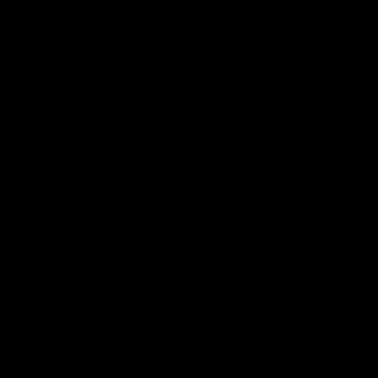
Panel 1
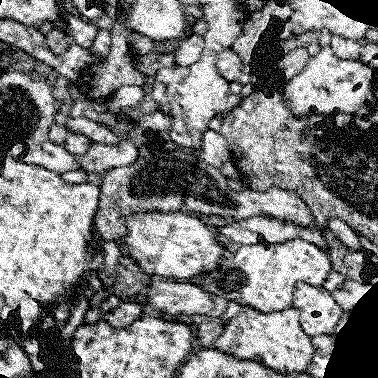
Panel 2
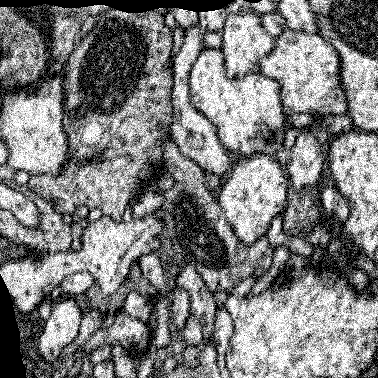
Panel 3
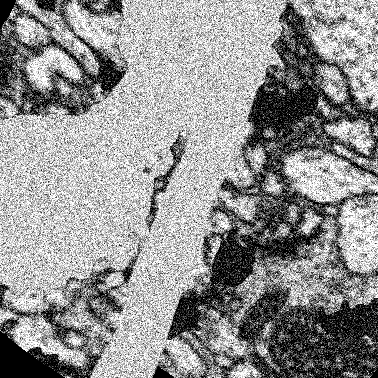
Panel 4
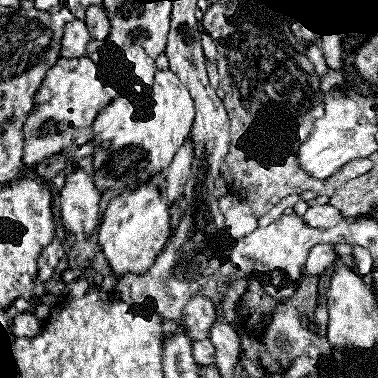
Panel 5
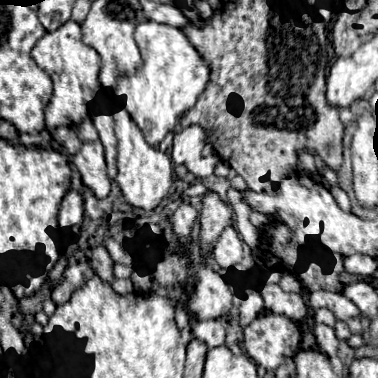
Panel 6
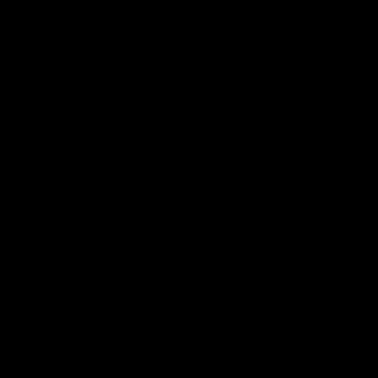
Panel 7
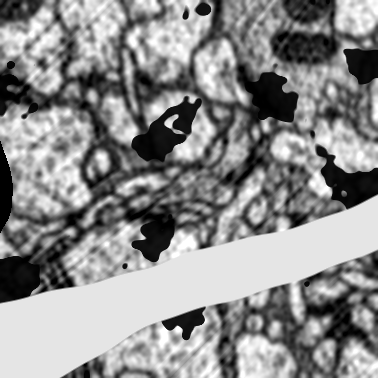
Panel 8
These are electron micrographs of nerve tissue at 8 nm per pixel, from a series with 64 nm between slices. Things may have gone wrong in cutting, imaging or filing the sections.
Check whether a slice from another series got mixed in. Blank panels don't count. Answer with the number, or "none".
none

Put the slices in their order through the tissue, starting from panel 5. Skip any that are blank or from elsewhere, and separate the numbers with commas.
5, 2, 3, 8, 6, 4

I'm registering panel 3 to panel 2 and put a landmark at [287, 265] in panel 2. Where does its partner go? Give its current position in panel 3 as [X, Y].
[222, 100]

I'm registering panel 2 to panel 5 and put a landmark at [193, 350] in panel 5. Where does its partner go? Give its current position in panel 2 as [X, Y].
[73, 152]

